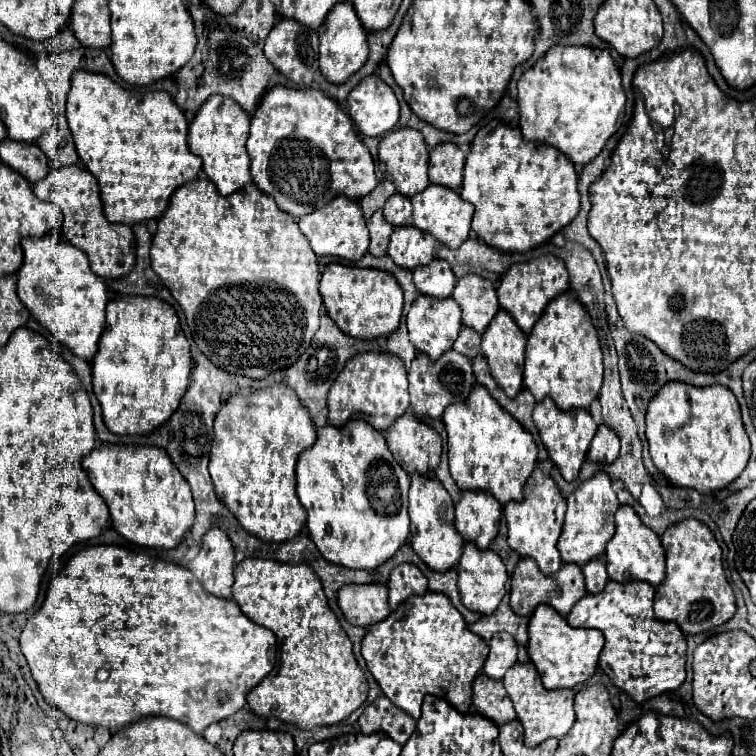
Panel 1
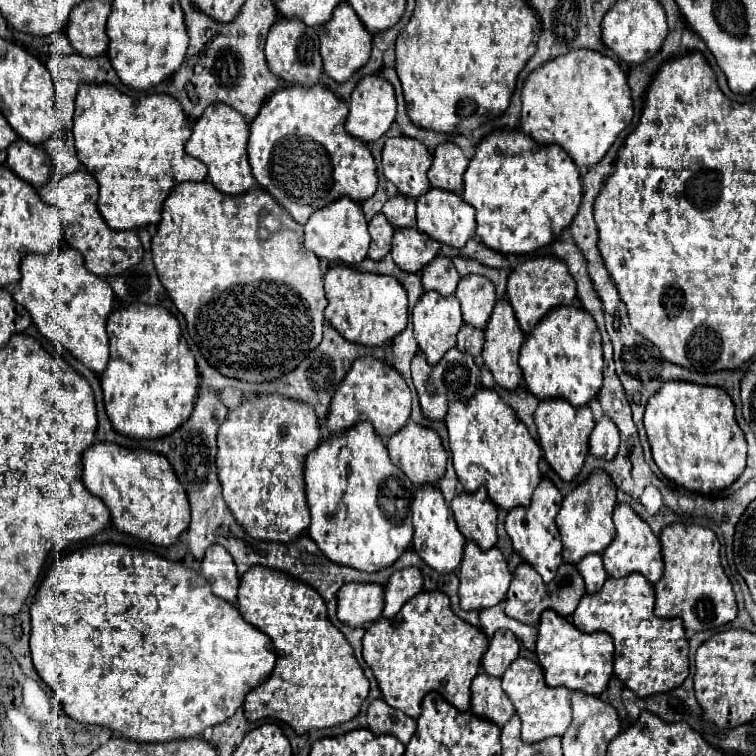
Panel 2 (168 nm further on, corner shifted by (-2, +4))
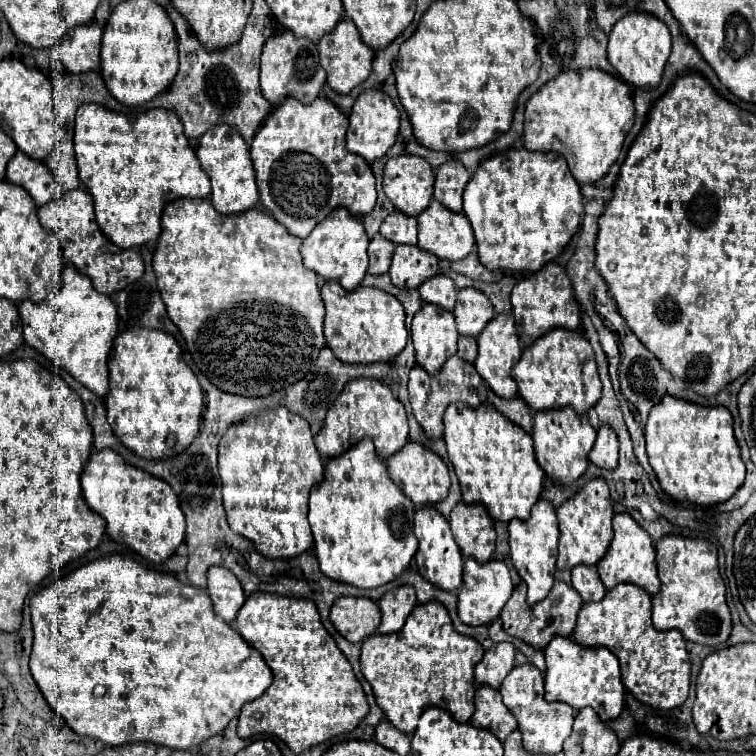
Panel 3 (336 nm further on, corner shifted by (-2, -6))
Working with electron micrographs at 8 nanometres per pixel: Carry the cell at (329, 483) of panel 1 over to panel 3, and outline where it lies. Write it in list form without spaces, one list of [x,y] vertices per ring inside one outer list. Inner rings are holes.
[[[369,438],[351,446],[345,454],[331,458],[325,466],[323,482],[311,488],[309,498],[309,524],[315,538],[313,552],[319,560],[321,572],[333,580],[357,586],[357,588],[377,588],[391,582],[405,568],[409,568],[415,552],[417,538],[413,534],[413,514],[415,506],[393,486],[393,480],[387,474],[385,462],[377,456],[375,446]]]

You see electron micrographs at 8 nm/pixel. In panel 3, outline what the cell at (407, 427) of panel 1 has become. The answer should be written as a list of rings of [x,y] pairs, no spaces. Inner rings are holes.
[[[407,442],[397,454],[387,458],[387,472],[391,480],[397,484],[397,488],[411,498],[417,506],[435,504],[441,502],[449,492],[449,470],[445,462],[429,448],[425,448],[419,442]]]

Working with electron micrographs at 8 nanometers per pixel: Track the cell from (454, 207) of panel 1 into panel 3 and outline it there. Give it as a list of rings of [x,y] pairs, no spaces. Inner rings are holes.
[[[431,200],[431,204],[417,216],[419,222],[419,248],[433,252],[441,260],[461,260],[473,246],[471,222],[457,212]]]

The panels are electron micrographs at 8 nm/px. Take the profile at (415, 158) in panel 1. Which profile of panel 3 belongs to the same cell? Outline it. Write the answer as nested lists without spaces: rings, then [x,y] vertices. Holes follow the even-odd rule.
[[[411,154],[393,156],[385,164],[383,190],[387,198],[409,216],[417,216],[433,198],[435,174],[427,160]]]

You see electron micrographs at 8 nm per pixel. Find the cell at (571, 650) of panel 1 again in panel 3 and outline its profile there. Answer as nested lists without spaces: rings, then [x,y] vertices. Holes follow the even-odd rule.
[[[551,638],[543,650],[547,672],[545,672],[545,700],[565,702],[575,710],[591,706],[603,722],[619,716],[623,708],[623,684],[617,656],[611,650],[599,646],[581,646],[573,638]]]

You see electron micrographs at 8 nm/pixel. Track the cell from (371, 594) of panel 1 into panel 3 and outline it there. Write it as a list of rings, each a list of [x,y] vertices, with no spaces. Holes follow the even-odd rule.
[[[341,596],[329,614],[337,632],[341,632],[349,642],[359,642],[377,632],[381,622],[381,610],[371,598]]]

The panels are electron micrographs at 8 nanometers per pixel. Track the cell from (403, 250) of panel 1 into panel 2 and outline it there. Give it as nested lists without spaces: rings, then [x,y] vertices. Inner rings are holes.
[[[403,228],[395,230],[391,256],[403,272],[421,272],[421,268],[437,256],[439,248],[441,244],[423,232],[417,232],[415,228]]]

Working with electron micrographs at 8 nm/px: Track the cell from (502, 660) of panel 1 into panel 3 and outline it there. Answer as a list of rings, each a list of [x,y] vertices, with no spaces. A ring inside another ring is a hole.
[[[509,642],[493,644],[483,660],[475,668],[475,680],[479,684],[487,684],[493,688],[499,688],[505,676],[513,670],[515,666],[515,646]]]

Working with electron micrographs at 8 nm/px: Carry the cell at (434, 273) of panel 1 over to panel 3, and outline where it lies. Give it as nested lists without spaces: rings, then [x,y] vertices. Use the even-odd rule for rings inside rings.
[[[437,274],[433,278],[429,278],[429,282],[425,282],[421,288],[421,298],[423,302],[431,302],[437,304],[445,310],[453,310],[455,306],[455,296],[457,296],[457,288],[453,284],[453,280],[445,274]]]

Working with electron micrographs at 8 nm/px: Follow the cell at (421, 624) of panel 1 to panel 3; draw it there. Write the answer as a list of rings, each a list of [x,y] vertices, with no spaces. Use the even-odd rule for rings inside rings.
[[[427,602],[417,604],[409,618],[405,620],[405,626],[399,632],[393,634],[373,634],[363,642],[361,648],[361,672],[371,684],[379,708],[385,712],[385,718],[405,734],[413,734],[417,728],[417,718],[421,712],[429,706],[437,706],[443,710],[449,710],[457,722],[469,722],[473,716],[473,696],[475,696],[475,678],[473,670],[477,662],[483,658],[485,650],[483,646],[463,634],[457,634],[457,630],[451,624],[451,618],[441,606],[441,602]]]

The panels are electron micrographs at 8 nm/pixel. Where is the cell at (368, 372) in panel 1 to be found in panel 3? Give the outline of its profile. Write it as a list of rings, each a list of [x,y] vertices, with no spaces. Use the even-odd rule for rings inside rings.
[[[357,378],[343,388],[337,402],[333,402],[333,406],[329,408],[321,432],[315,436],[315,446],[321,456],[333,458],[361,438],[371,438],[375,450],[383,460],[401,450],[409,438],[405,406],[391,394],[389,386],[375,378]]]

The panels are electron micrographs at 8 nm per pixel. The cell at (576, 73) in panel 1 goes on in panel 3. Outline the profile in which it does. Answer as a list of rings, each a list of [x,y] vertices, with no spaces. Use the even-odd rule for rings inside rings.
[[[597,68],[563,70],[529,98],[525,106],[523,142],[531,152],[561,154],[579,184],[593,184],[617,160],[633,120],[631,90],[621,78]]]

